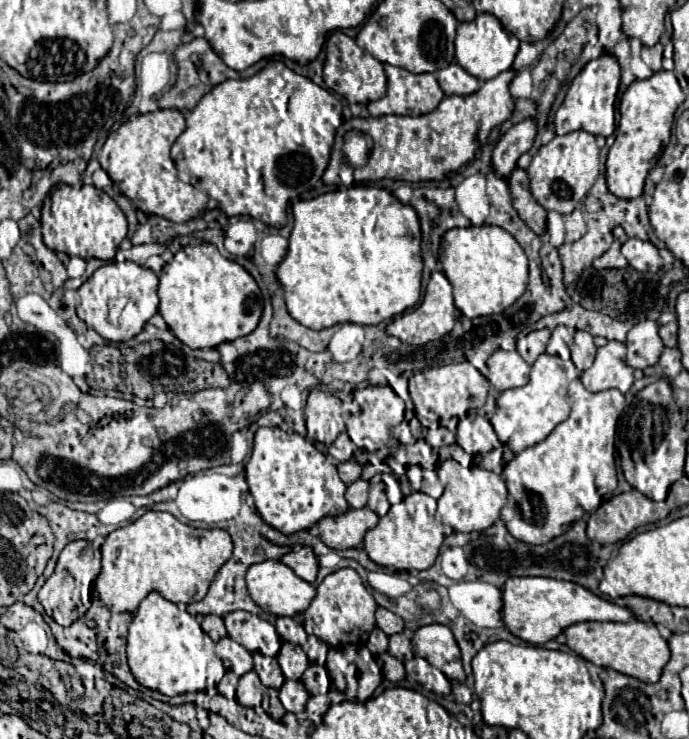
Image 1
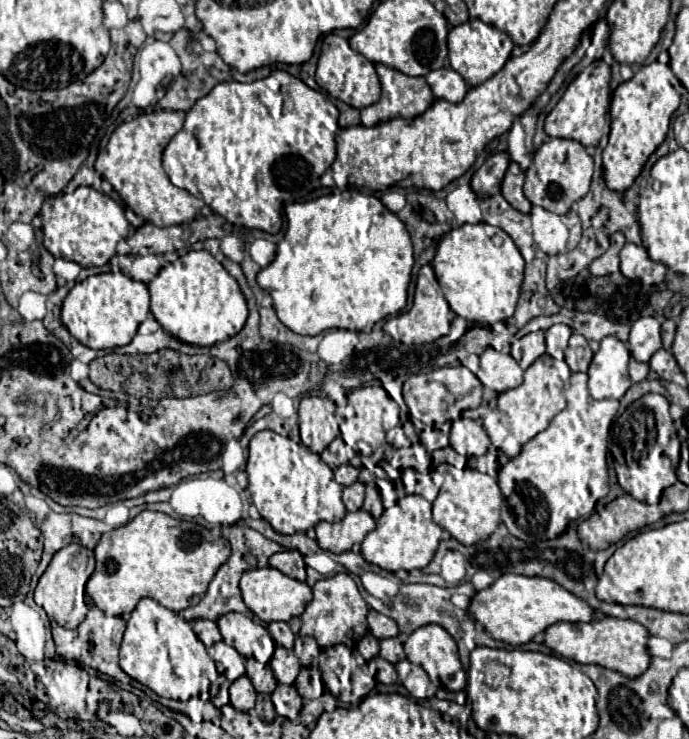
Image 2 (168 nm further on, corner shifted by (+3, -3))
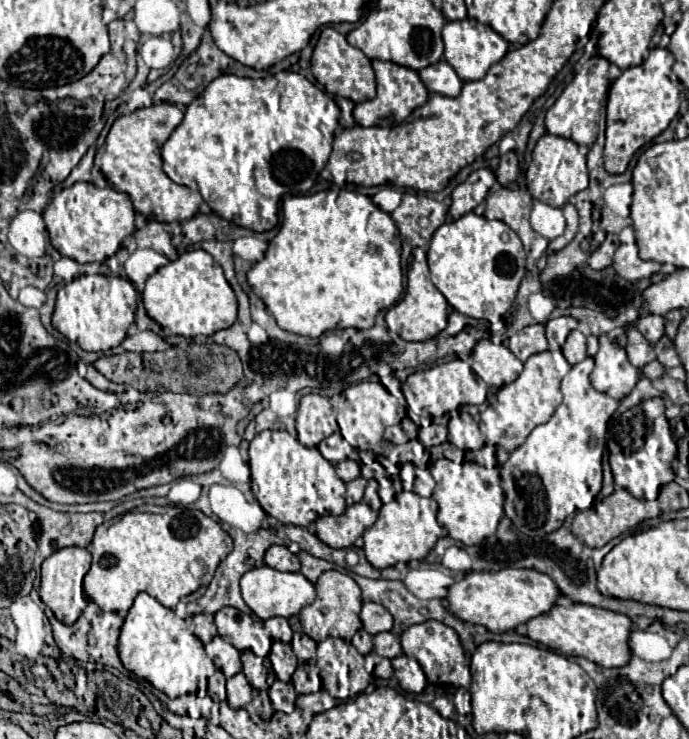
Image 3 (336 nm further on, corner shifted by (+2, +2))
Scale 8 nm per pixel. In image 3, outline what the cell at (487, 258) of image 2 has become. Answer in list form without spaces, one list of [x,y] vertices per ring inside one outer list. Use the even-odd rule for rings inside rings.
[[[474,212],[464,214],[456,222],[446,222],[430,240],[428,264],[430,280],[452,308],[470,318],[487,320],[491,333],[503,332],[504,315],[526,274],[526,254],[518,234],[510,226],[476,216]]]

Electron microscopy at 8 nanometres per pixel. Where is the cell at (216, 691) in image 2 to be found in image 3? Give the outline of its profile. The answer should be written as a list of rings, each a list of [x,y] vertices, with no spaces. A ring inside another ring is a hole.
[[[217,670],[216,674],[208,679],[208,694],[214,702],[226,700],[226,678],[221,671]]]

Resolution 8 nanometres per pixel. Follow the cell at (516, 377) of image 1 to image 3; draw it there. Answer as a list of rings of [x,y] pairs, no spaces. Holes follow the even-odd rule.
[[[480,340],[472,352],[472,370],[494,388],[514,382],[522,372],[522,362],[506,348],[490,340]]]

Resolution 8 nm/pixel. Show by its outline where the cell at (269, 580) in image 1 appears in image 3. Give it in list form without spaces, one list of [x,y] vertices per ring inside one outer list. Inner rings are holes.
[[[260,566],[260,568],[252,568],[250,572],[246,572],[240,579],[240,589],[244,602],[262,620],[268,620],[274,616],[290,618],[290,616],[298,614],[304,606],[312,604],[316,598],[312,582],[306,580],[300,572],[296,572],[296,574],[280,572],[280,570],[274,570],[270,566]]]

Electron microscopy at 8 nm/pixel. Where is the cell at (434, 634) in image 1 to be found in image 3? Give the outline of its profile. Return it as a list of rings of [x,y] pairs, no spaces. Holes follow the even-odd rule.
[[[426,620],[422,624],[414,624],[408,630],[404,630],[404,634],[400,636],[400,642],[402,642],[404,654],[418,660],[428,682],[452,684],[456,688],[468,688],[470,686],[470,668],[466,664],[466,656],[464,656],[460,638],[450,626],[446,626],[438,620]]]

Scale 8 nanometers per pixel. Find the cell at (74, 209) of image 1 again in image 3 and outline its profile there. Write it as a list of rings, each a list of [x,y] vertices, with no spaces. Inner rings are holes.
[[[76,182],[74,186],[56,192],[42,216],[52,246],[62,256],[88,264],[106,260],[120,248],[122,240],[134,232],[134,214],[136,212],[126,194],[114,188],[100,190],[90,182]]]

